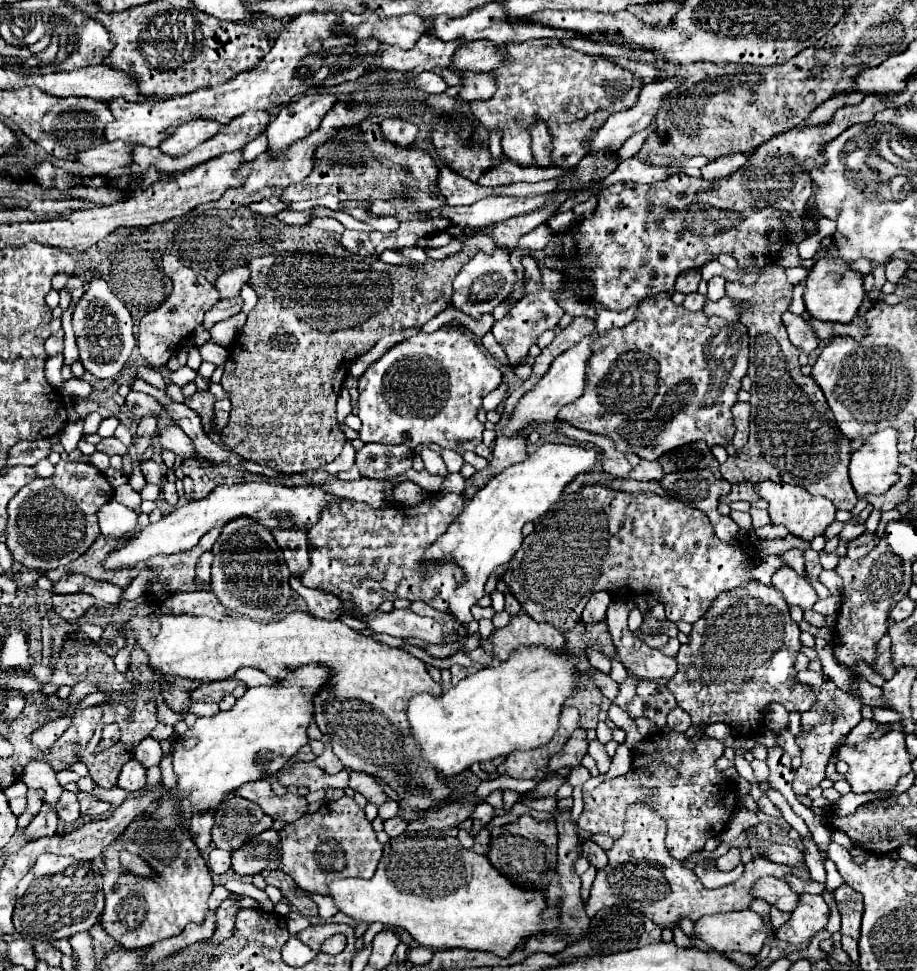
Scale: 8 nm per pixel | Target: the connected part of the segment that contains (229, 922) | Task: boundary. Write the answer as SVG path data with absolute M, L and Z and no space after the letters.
M232 895L226 901L222 901L222 905L216 909L216 929L214 929L214 935L206 943L216 945L216 943L222 943L222 941L232 937L232 933L234 933L234 917L236 917L238 909L240 909L240 905L236 903L236 895Z

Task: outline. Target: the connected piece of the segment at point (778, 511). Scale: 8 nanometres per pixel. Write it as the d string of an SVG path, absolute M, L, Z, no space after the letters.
M762 481L756 485L756 491L762 499L770 503L768 513L774 525L784 525L792 535L802 537L806 541L812 541L816 535L822 535L826 527L834 521L836 507L826 497L814 497L806 489L790 483L774 483L774 481Z

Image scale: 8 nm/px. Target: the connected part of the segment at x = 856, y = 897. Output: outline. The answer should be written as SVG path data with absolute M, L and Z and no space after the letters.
M842 883L836 891L836 905L842 913L842 935L850 935L854 939L858 939L860 935L860 921L862 921L862 895L858 891L854 891L852 887L848 887L846 883Z

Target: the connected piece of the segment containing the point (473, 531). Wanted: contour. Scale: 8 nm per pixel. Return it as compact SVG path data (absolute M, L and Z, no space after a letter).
M544 443L526 461L514 463L500 475L494 475L486 487L482 487L456 517L452 527L432 543L424 553L424 559L442 561L454 559L466 571L466 583L456 589L454 599L450 599L450 613L462 621L472 621L472 605L484 597L484 583L498 565L506 565L524 539L522 527L528 521L540 519L562 495L564 487L572 483L580 473L588 473L598 459L598 449L568 445L568 443Z

